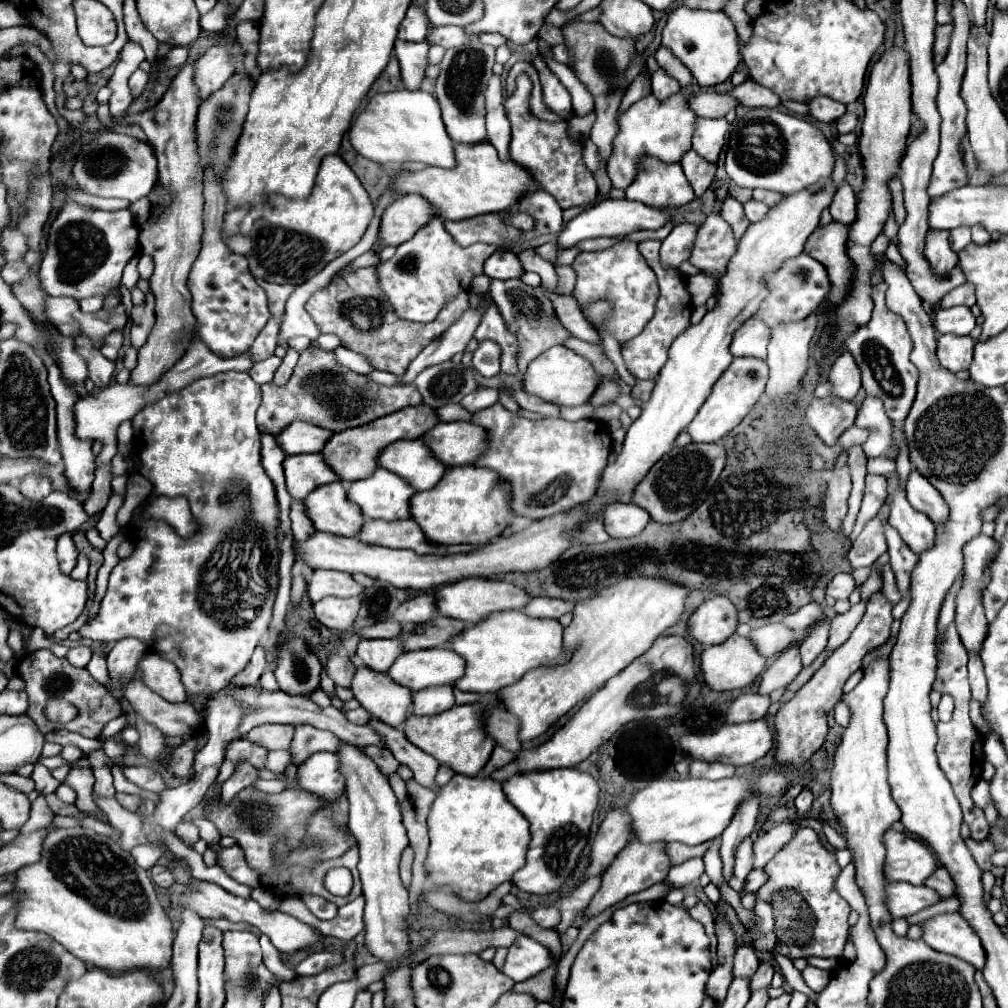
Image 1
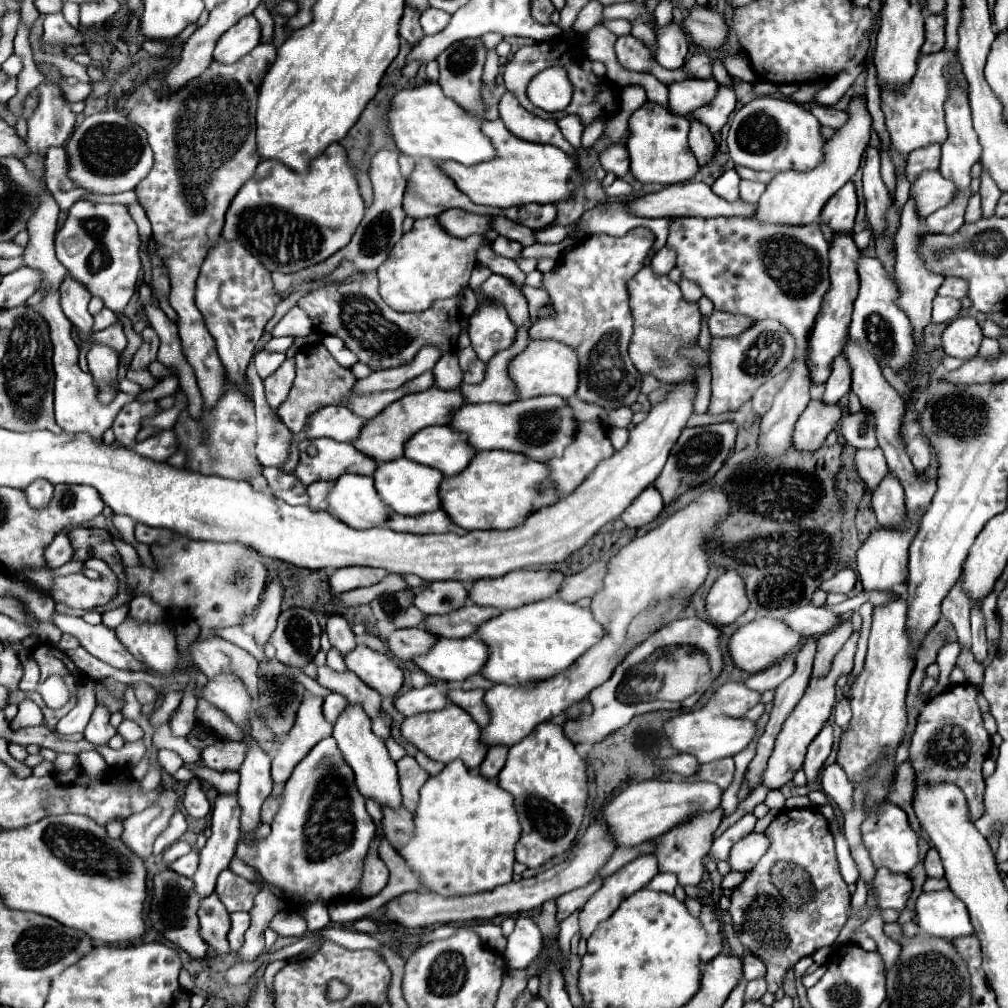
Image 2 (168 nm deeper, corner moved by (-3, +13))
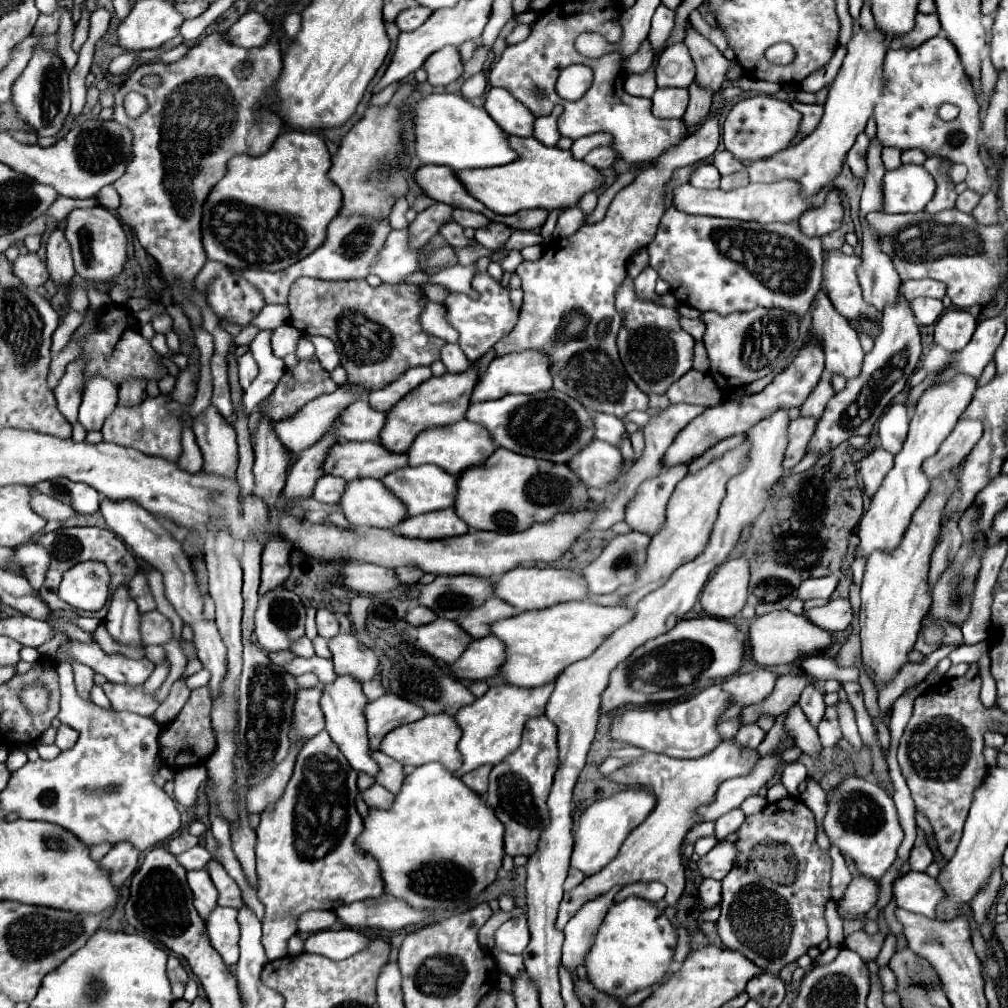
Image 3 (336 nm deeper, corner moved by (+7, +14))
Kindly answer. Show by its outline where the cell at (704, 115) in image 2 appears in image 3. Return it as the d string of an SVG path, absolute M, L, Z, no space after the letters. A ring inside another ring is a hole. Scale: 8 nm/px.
M689 25L687 29L685 45L697 69L697 83L707 89L713 89L715 93L721 91L721 83L727 81L725 75L731 61L727 61L711 41L707 41L699 31L695 31L693 25Z

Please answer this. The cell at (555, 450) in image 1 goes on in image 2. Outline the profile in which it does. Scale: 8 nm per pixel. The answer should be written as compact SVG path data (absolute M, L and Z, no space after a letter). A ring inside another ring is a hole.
M579 422L579 430L575 432L575 442L567 446L561 458L551 458L545 462L551 474L551 484L561 494L571 494L585 476L615 450L609 442L607 430L601 424Z

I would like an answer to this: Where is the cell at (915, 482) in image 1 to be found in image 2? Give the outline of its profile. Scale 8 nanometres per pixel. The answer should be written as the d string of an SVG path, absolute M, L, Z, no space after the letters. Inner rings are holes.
M915 436L913 440L907 442L907 454L915 466L915 470L927 470L927 466L931 464L931 454L933 448L927 444L925 438Z

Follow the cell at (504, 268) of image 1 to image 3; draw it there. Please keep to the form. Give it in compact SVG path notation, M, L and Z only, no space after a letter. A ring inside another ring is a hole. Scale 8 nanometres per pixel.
M489 223L485 225L485 229L477 229L475 231L475 241L481 243L483 247L487 247L489 251L499 249L511 235L511 229L503 223Z

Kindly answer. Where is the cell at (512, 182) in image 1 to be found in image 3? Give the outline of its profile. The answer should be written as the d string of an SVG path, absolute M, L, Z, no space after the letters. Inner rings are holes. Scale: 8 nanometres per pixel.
M509 137L509 141L519 153L517 161L493 169L467 169L457 173L467 191L495 213L511 215L523 209L567 209L577 205L585 193L597 191L605 183L599 169L593 169L585 161L573 159L571 151L545 147L533 137Z

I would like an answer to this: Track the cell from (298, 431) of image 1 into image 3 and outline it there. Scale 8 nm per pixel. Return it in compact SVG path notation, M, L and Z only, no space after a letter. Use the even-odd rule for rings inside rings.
M359 399L359 401L353 401L345 411L341 411L339 415L339 421L341 425L337 425L337 437L339 441L379 441L379 433L385 425L385 419L387 419L387 413L381 413L381 411L375 411L365 399Z

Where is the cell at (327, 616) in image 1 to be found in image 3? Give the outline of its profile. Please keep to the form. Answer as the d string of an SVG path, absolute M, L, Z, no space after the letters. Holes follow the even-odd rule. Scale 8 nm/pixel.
M417 565L401 567L401 569L395 569L395 571L397 571L401 583L405 583L405 585L413 585L413 583L417 583L425 575L425 573L421 573L421 569L417 569Z

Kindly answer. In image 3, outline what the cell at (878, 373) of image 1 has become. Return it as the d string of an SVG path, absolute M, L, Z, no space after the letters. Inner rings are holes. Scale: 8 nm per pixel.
M829 249L823 263L823 285L835 309L847 319L857 319L861 329L875 337L881 327L881 313L861 297L861 285L855 273L859 263L857 255L847 257L837 249Z

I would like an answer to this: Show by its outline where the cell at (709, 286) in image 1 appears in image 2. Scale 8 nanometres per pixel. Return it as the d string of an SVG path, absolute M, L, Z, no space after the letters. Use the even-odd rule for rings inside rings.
M681 278L679 286L681 286L683 296L685 296L689 302L697 302L697 300L703 296L703 292L701 292L699 284L697 284L697 282L693 282L693 280L685 280L685 278Z

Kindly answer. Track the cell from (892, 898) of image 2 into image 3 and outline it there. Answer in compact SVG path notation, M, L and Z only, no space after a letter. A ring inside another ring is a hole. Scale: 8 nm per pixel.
M855 875L849 887L845 889L843 897L839 899L839 913L847 917L865 915L869 909L873 909L877 897L879 897L879 883L871 877Z

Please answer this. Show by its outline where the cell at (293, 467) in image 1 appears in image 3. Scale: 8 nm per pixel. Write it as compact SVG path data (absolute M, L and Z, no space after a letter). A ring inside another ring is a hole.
M337 443L331 453L325 459L325 471L337 477L343 477L347 481L361 479L361 477L371 477L371 479L383 479L389 475L393 469L407 467L407 455L397 455L389 449L385 449L381 443Z

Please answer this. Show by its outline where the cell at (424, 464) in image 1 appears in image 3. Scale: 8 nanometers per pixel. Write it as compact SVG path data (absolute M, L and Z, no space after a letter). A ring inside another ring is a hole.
M463 419L463 421L447 425L447 427L433 427L433 429L423 431L415 439L411 449L407 451L407 457L409 457L411 467L433 463L433 465L445 469L447 473L459 477L465 469L481 465L495 449L497 449L497 445L493 445L493 437L489 437L489 431L483 425Z

